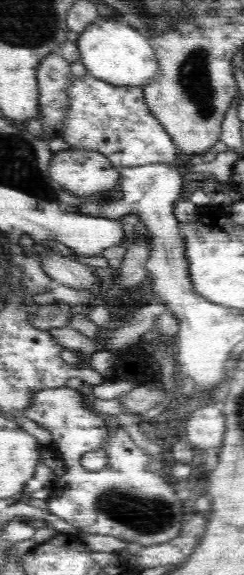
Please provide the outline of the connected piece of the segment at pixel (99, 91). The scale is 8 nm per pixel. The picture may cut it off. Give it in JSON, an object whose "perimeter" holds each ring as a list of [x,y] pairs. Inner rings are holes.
{"perimeter":[[[89,72],[83,79],[71,76],[72,86],[68,88],[68,114],[64,118],[62,137],[71,148],[89,148],[103,154],[117,168],[144,166],[144,164],[173,164],[177,160],[178,150],[174,141],[166,134],[165,128],[150,114],[145,103],[145,94],[137,86],[114,86],[94,78]]]}

